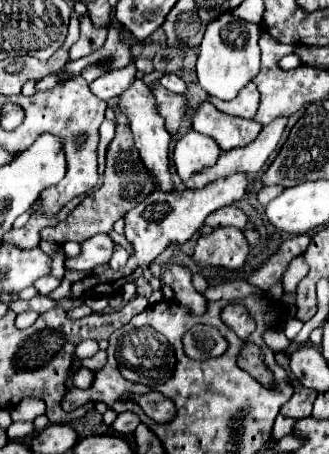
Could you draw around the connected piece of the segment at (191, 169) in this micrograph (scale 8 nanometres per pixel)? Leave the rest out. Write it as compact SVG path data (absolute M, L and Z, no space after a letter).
M186 131L176 141L176 147L172 151L172 161L174 161L176 173L180 175L180 179L186 181L194 173L216 163L220 153L222 151L212 137L204 137L196 131Z

